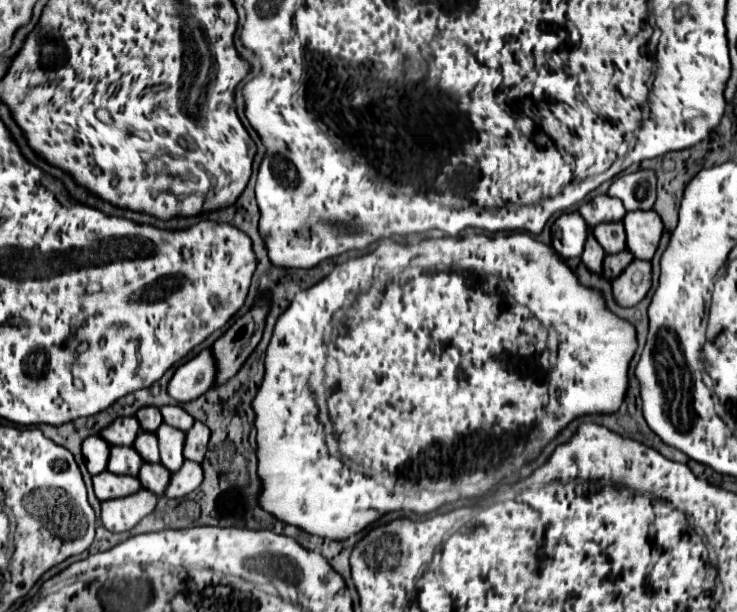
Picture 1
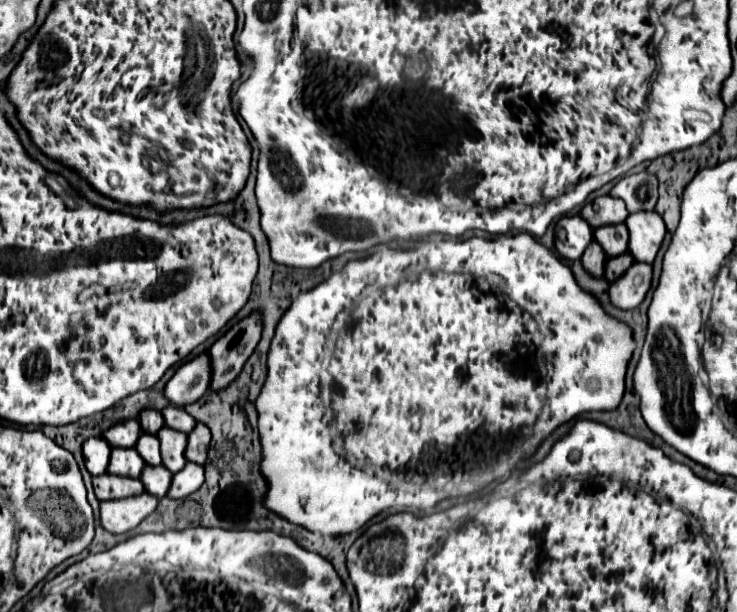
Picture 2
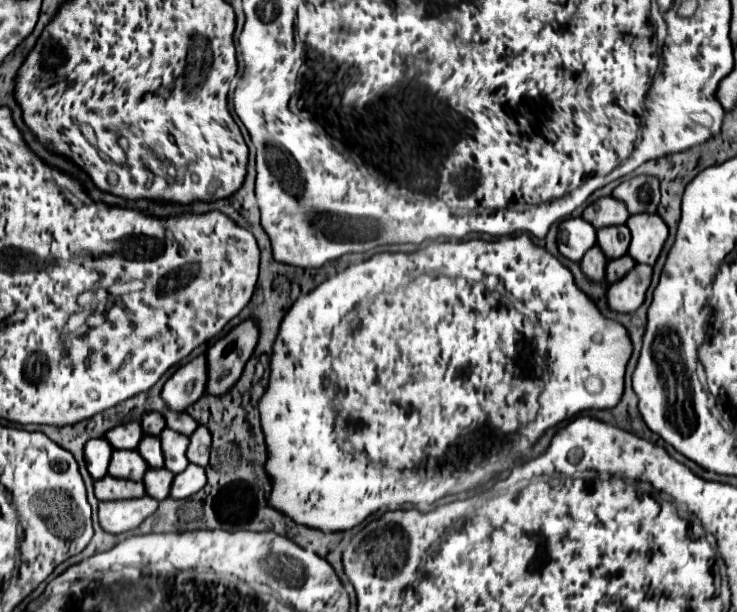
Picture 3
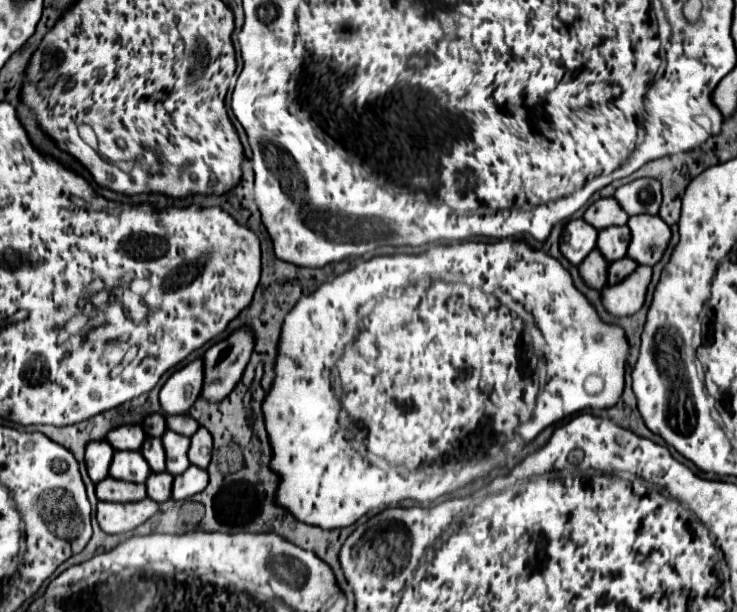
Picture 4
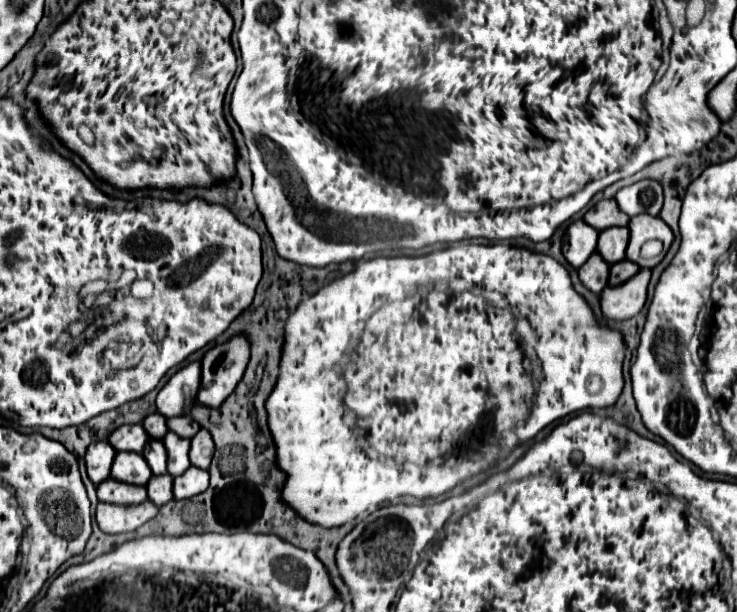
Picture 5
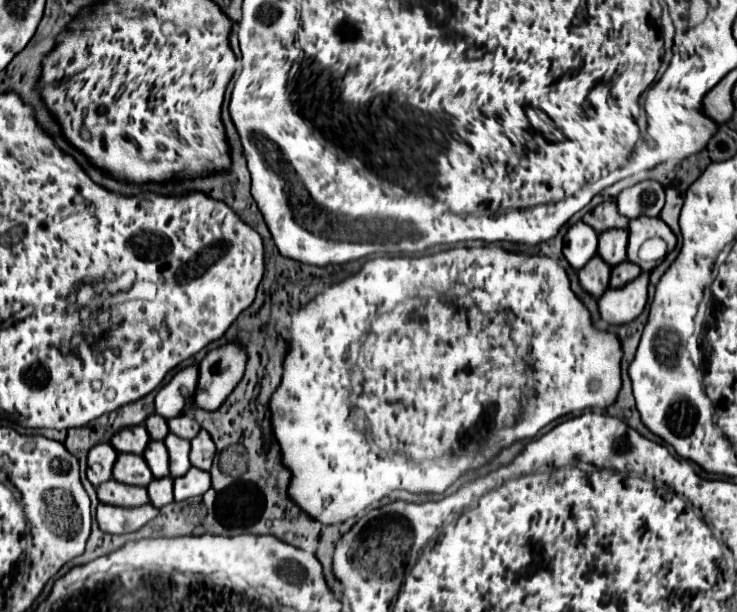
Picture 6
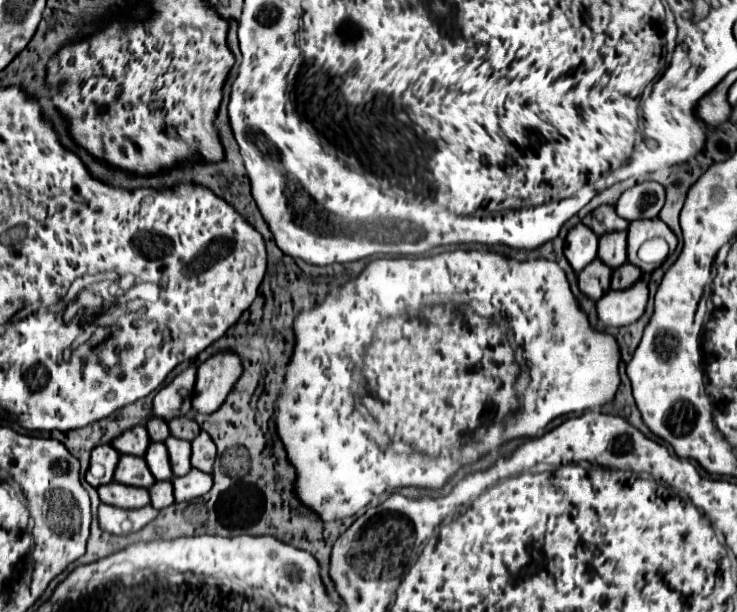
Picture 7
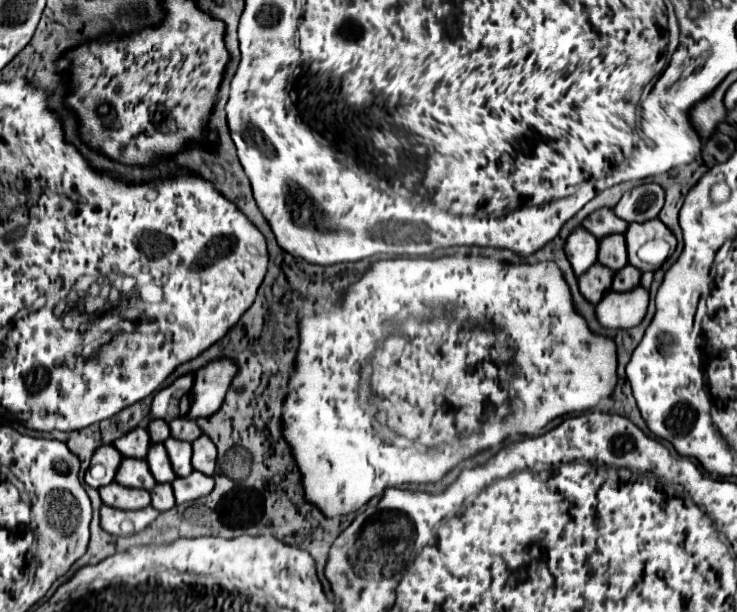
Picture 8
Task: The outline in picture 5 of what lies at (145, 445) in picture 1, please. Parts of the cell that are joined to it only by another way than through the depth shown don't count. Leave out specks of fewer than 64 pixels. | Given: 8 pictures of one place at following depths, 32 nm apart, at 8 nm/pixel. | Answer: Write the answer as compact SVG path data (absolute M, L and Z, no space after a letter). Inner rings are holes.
M148 440L148 448L144 448L142 456L146 458L146 462L152 468L154 476L168 474L168 468L166 468L168 454L166 454L166 448L164 448L162 440Z

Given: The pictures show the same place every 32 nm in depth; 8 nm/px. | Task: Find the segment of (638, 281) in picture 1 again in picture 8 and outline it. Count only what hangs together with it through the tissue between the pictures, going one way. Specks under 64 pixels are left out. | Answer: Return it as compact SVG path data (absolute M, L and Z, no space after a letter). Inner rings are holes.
M636 288L636 292L608 292L596 306L596 318L600 326L612 330L628 330L638 326L648 310L648 292Z

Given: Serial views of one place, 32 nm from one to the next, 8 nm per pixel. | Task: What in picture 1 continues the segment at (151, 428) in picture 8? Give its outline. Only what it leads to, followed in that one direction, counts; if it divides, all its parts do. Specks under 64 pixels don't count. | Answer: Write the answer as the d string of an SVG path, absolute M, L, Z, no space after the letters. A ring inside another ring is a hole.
M152 406L142 408L142 412L136 414L136 418L138 418L140 428L142 428L144 432L156 432L156 430L160 428L160 424L164 422L160 410L158 410L158 408L152 408Z

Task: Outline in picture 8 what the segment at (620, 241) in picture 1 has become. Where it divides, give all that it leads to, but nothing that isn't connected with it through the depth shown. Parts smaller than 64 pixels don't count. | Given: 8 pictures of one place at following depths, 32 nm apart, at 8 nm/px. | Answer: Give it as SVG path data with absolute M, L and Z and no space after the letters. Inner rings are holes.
M624 234L620 236L606 236L600 240L600 252L598 252L598 262L612 272L622 270L628 264L628 254L626 254L626 242Z

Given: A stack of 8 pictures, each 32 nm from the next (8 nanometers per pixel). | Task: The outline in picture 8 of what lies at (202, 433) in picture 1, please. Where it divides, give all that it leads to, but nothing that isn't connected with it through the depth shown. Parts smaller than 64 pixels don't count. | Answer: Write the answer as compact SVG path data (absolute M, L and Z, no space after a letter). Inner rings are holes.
M202 434L200 440L196 440L196 444L192 444L192 466L194 470L206 474L206 476L214 476L214 468L216 468L216 446L212 444L212 440Z

